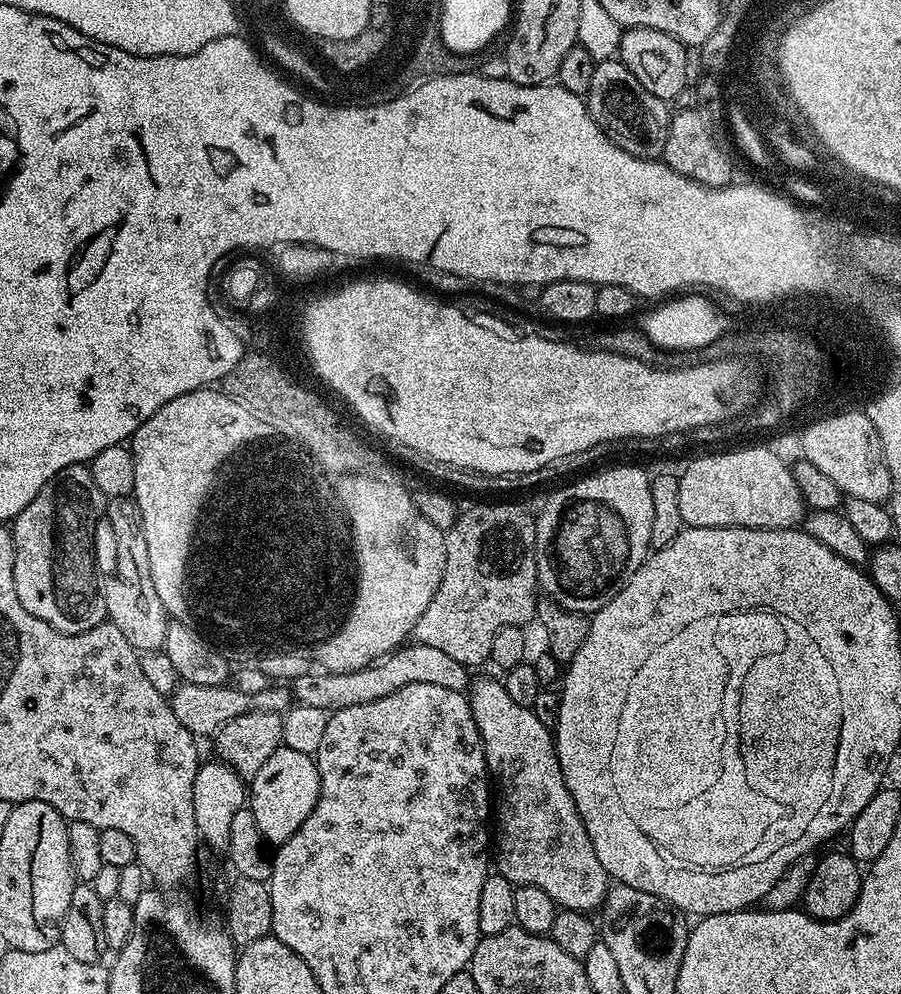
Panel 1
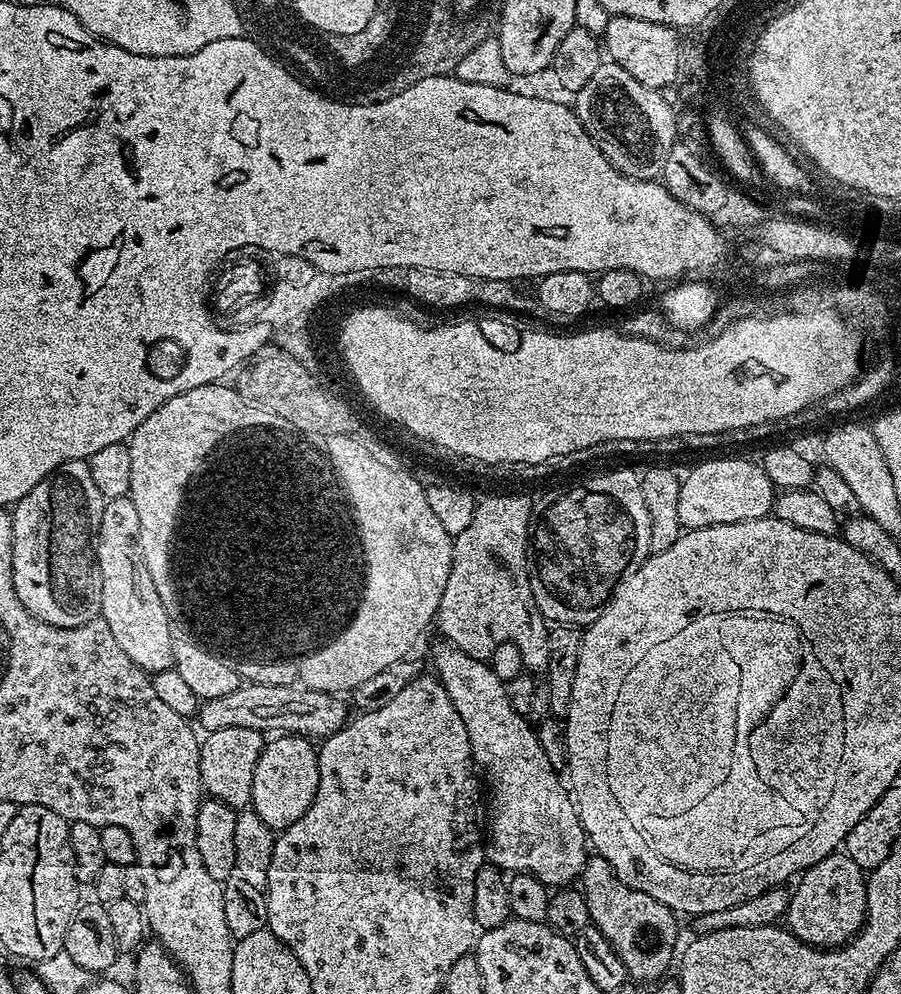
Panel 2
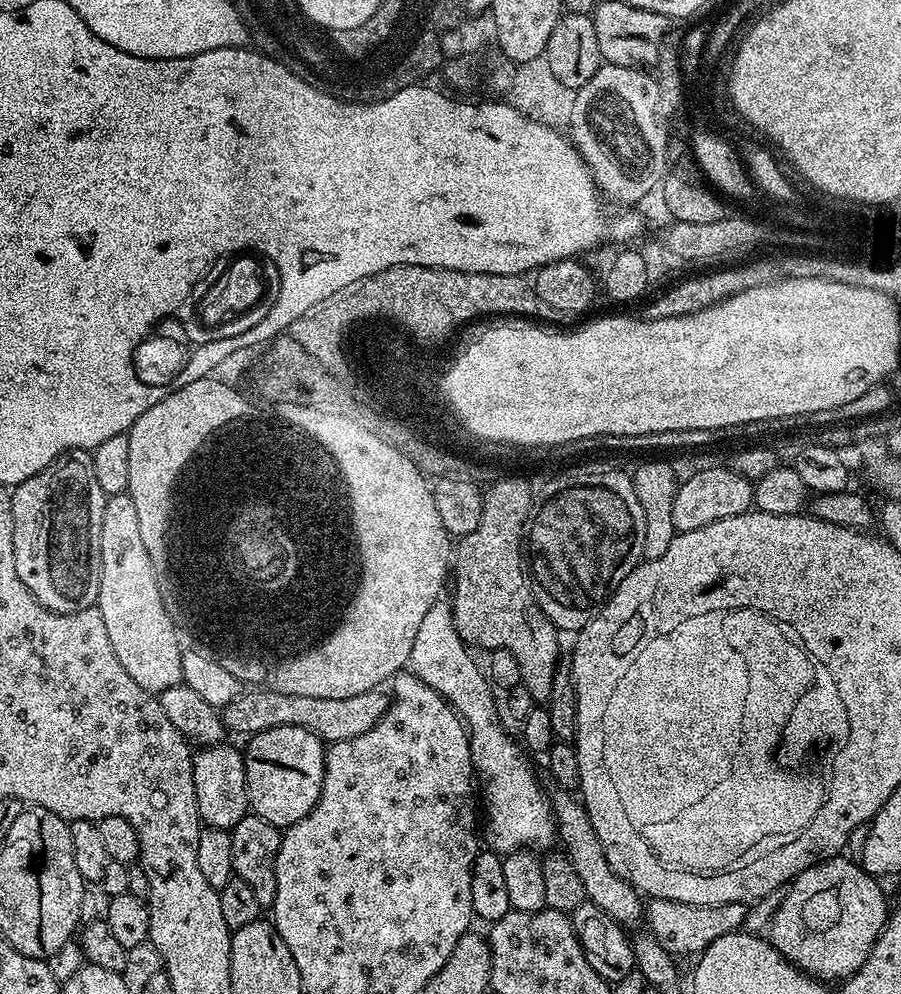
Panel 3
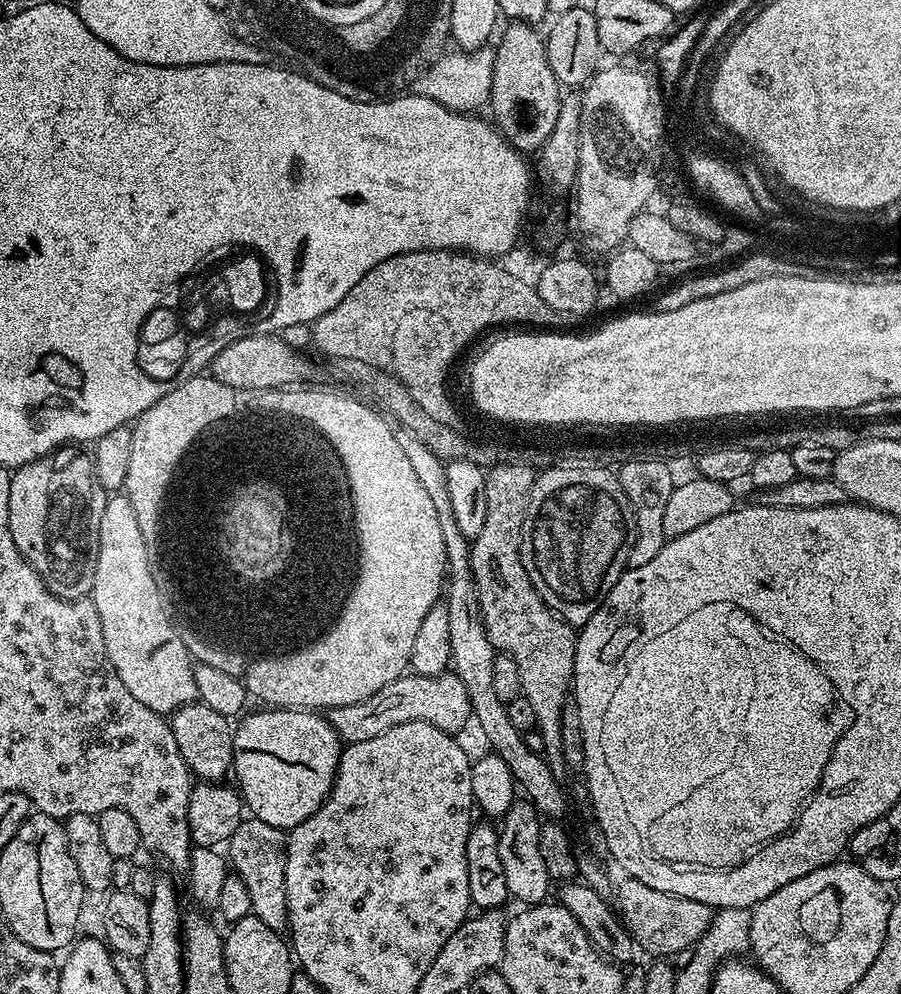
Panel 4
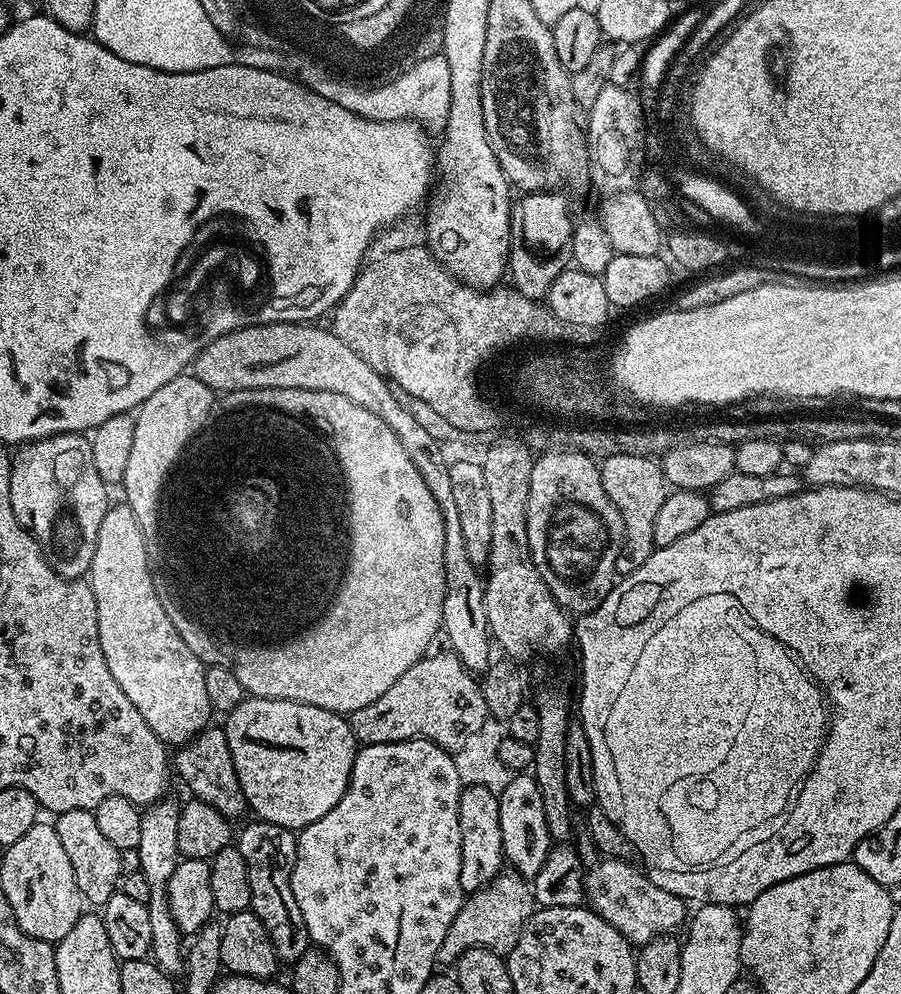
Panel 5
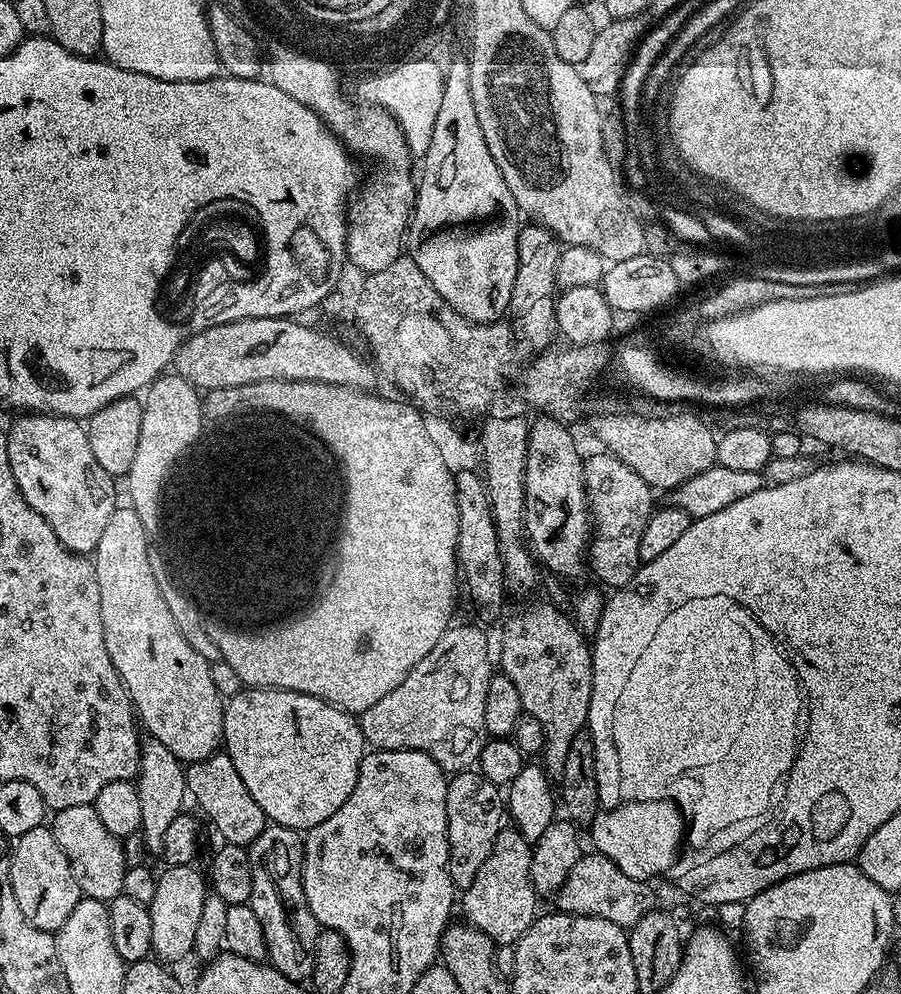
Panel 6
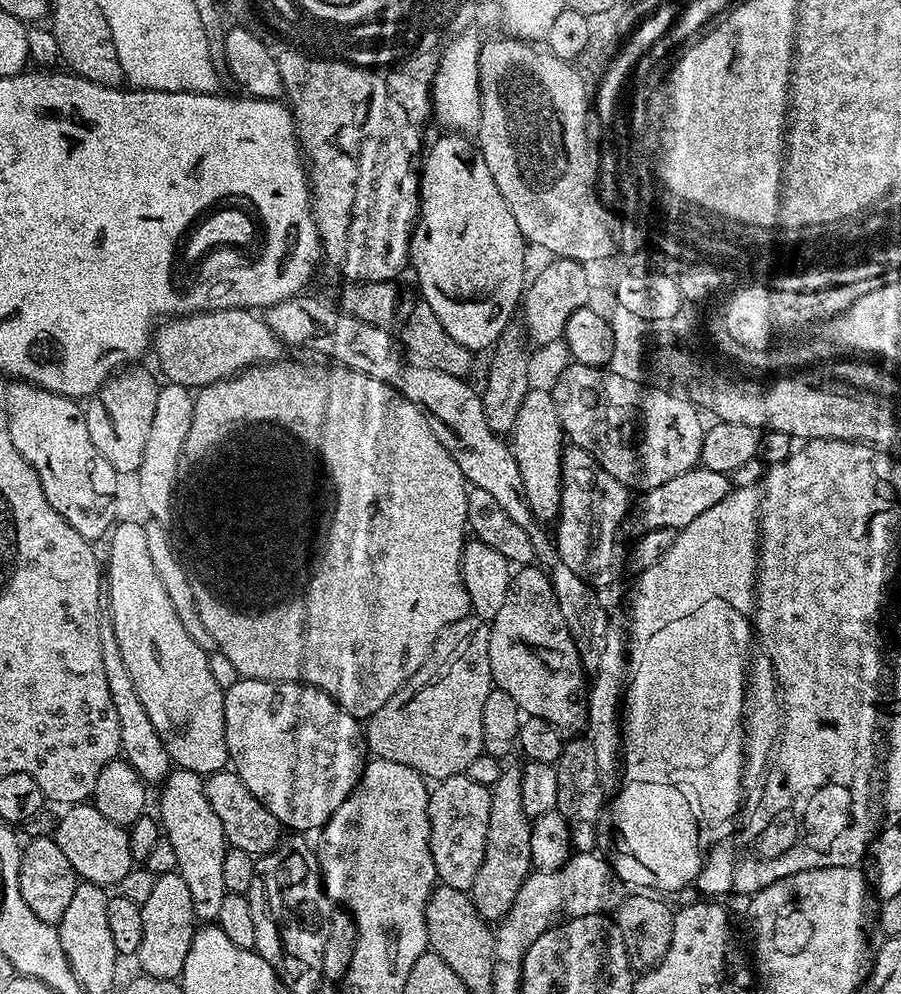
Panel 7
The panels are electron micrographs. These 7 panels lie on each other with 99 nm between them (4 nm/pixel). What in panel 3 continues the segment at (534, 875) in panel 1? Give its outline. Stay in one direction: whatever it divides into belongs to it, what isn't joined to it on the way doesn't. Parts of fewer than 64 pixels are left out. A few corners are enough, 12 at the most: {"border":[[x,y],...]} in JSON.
{"border":[[452,605],[426,610],[407,667],[470,729],[497,854],[558,840],[549,793],[500,725]]}

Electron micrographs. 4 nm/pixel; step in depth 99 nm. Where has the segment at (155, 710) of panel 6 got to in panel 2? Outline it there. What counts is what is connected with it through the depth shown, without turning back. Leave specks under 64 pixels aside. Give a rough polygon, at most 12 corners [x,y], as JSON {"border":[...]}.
{"border":[[131,496],[105,500],[100,616],[139,668],[174,625],[150,582]]}

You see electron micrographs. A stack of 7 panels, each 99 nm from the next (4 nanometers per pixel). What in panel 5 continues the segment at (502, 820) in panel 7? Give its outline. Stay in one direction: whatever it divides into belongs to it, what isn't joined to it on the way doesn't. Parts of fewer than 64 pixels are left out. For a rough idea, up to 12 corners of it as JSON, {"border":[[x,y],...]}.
{"border":[[501,870],[458,910],[437,965],[471,948],[507,954],[538,905]]}

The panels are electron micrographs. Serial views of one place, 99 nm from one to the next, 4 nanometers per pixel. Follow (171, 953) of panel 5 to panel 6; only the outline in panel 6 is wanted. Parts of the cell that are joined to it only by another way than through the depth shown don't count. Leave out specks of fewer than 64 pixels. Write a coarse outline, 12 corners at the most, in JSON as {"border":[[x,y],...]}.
{"border":[[162,742],[140,746],[139,833],[163,853],[185,811],[185,765]]}

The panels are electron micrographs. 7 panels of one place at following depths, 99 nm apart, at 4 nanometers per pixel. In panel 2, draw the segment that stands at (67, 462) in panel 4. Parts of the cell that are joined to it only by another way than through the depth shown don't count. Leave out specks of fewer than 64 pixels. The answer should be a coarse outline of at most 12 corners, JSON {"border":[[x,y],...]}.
{"border":[[71,460],[11,509],[34,618],[100,616],[104,496]]}

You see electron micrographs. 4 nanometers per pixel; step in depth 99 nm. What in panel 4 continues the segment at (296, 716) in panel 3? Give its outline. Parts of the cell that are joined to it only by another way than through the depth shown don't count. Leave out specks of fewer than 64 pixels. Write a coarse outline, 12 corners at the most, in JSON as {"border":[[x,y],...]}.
{"border":[[405,674],[327,709],[345,745],[402,722],[456,734],[472,703],[455,674]]}

